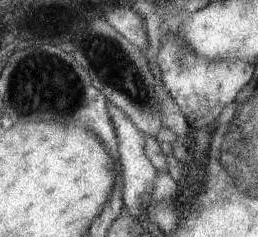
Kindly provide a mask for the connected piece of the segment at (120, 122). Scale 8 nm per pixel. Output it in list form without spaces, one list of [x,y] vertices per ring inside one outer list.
[[[108,102],[108,114],[110,114],[114,130],[118,134],[118,152],[120,152],[120,162],[122,162],[122,180],[124,180],[123,208],[126,208],[126,212],[132,214],[136,220],[140,220],[140,214],[144,208],[144,198],[153,194],[154,191],[156,170],[146,156],[144,134],[134,125],[134,122],[112,102]]]

